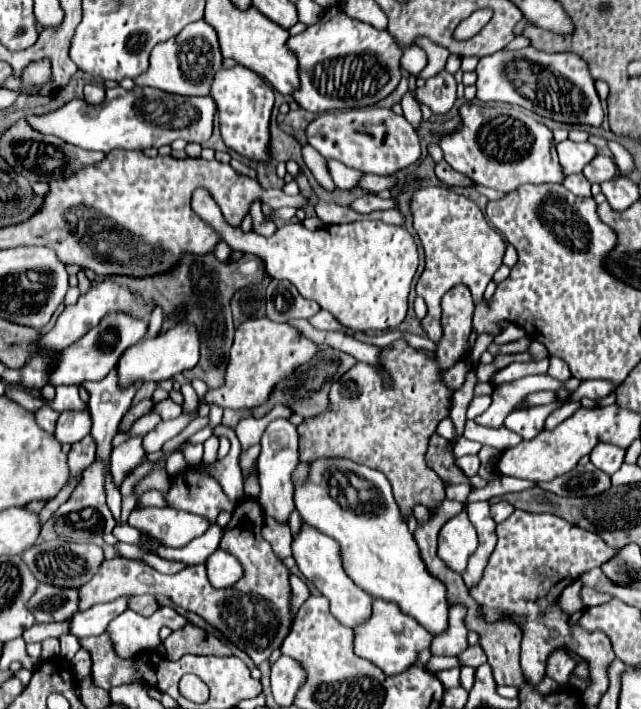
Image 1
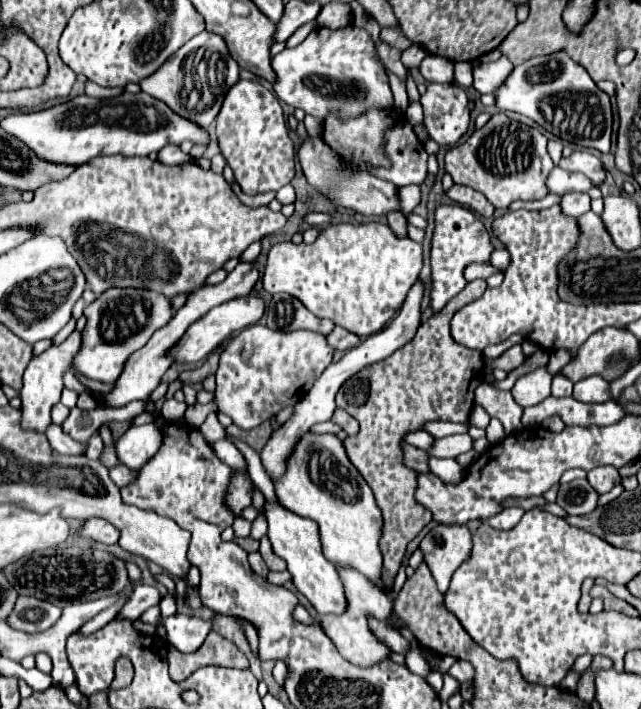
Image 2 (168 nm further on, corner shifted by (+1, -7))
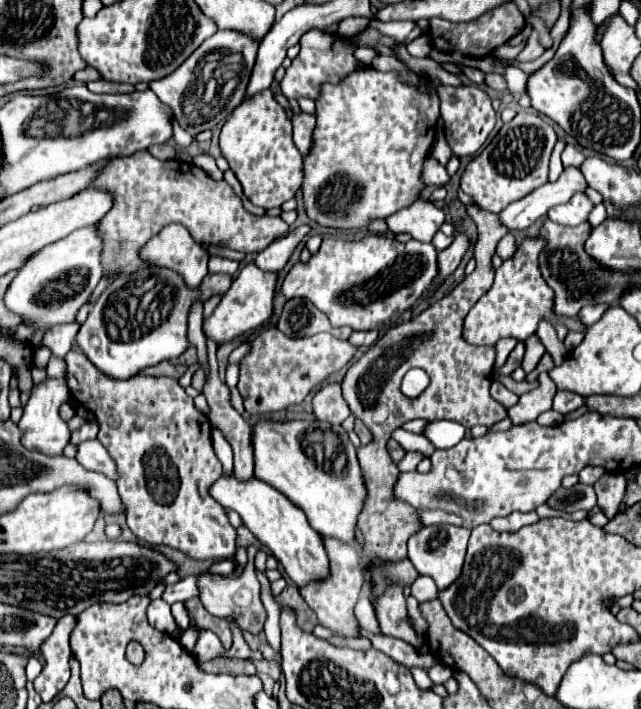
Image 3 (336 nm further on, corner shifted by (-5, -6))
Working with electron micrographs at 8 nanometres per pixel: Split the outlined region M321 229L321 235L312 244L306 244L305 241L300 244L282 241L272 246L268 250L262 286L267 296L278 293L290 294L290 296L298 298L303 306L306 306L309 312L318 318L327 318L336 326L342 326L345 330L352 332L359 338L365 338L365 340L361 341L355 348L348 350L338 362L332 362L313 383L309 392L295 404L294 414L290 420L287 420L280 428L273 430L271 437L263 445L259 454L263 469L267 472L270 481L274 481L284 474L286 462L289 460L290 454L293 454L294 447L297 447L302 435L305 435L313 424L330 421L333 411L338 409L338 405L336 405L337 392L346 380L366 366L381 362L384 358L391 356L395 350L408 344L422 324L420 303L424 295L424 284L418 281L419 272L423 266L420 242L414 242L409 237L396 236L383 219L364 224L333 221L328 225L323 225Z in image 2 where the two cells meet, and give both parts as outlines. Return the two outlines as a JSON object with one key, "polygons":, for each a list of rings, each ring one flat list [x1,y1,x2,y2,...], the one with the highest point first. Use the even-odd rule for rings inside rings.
{"polygons":[[[383,219,364,224,333,221,323,225,321,229,321,235,312,244,306,244,305,241,300,244,282,241,268,250,262,277,262,286,267,296,290,294,318,318,327,318,359,338,367,338,380,332,392,322,403,306,409,290,419,279,423,266,421,243,414,242,409,237,396,236]],[[421,281,414,283,407,294,403,306,394,316,392,322,388,323,388,326,380,332,365,338,355,348,348,350,338,362,332,362,325,372,319,376,318,380,313,383,309,392,295,404,293,408,294,414,290,420,287,420,280,428,273,430,271,437,263,445,259,454,263,469,267,472,270,481,274,481,274,479,278,479,284,474,286,462,289,460,290,454,293,454,294,447,297,447,302,435,305,435,313,424,330,421,333,411,338,409,338,405,336,405,337,392,346,380,363,370,366,366,372,366,372,364,381,362,384,358,391,356,395,350,405,346,413,339,419,326,422,324,420,303,422,302,423,293,424,284]]]}

